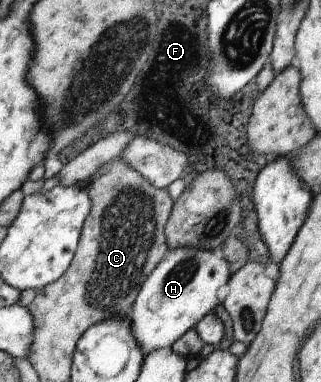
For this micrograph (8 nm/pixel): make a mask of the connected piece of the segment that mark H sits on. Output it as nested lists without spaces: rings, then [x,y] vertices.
[[[175,247],[166,250],[164,257],[142,282],[140,291],[130,307],[131,332],[141,345],[144,354],[171,346],[185,331],[193,328],[207,313],[213,312],[218,302],[218,289],[226,285],[231,271],[229,261],[221,248],[198,249],[197,247]]]

